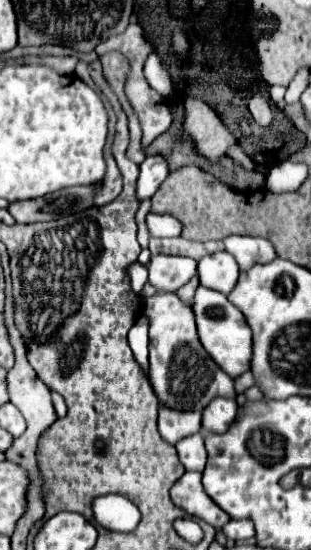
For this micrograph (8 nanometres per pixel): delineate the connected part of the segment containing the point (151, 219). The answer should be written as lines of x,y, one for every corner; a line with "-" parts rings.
148,213
146,215
146,225
148,225
150,237
178,237
180,231
182,231
180,221
172,215

